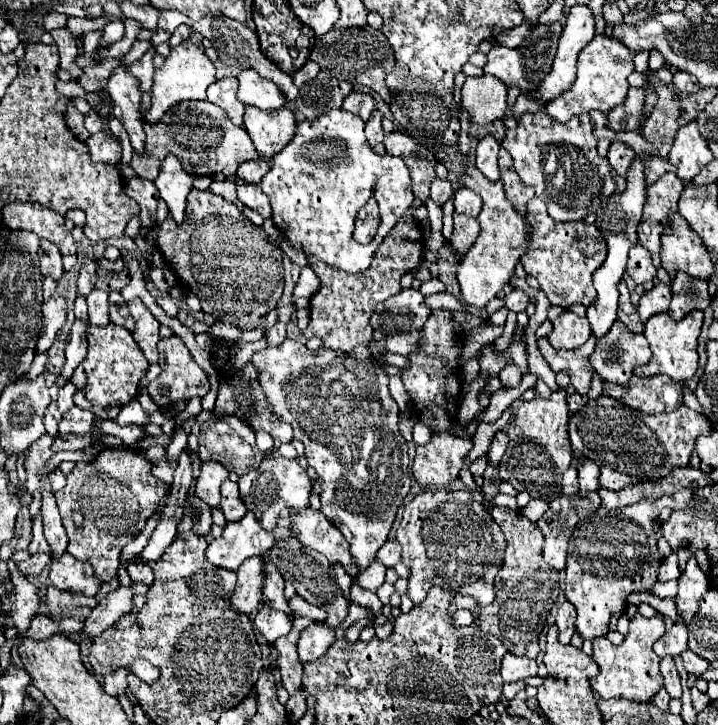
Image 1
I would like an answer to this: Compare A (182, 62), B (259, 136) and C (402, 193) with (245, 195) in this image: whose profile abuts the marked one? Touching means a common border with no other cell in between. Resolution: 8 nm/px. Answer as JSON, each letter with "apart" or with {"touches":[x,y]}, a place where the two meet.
{"A":"apart","B":"apart","C":{"touches":[268,198]}}

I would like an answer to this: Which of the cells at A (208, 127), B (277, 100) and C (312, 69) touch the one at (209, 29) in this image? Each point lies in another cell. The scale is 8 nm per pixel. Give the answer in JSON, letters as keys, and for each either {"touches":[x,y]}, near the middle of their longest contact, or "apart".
{"A":"apart","B":{"touches":[268,79]},"C":{"touches":[294,82]}}

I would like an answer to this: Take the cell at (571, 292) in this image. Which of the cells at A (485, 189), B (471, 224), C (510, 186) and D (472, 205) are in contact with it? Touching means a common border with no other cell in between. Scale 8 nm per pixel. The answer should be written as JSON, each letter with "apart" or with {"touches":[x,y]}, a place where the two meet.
{"A":{"touches":[528,237]},"B":"apart","C":{"touches":[527,204]},"D":"apart"}

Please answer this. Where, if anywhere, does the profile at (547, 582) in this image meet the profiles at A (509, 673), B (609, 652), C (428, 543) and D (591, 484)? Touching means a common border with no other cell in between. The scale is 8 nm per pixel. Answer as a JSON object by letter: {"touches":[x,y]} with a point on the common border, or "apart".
{"A":{"touches":[522,656]},"B":"apart","C":{"touches":[502,557]},"D":"apart"}

